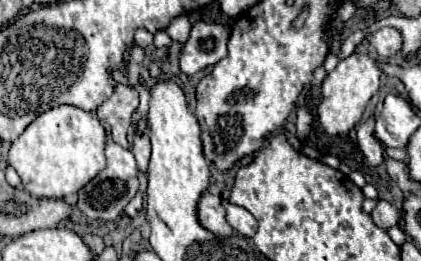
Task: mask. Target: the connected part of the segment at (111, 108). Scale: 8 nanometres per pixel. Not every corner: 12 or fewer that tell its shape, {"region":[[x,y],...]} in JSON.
{"region":[[116,85],[96,113],[118,145],[130,147],[128,127],[138,107],[134,85]]}

